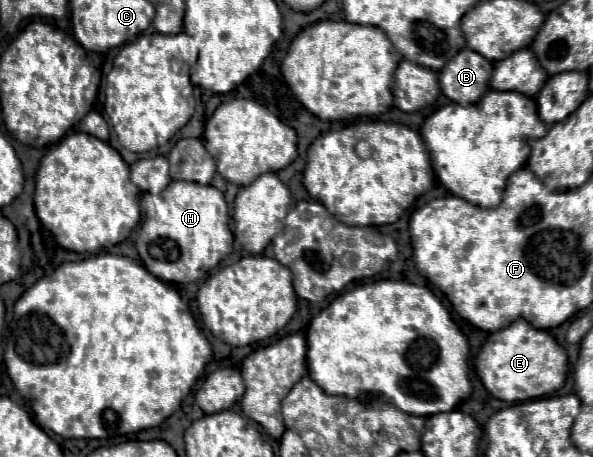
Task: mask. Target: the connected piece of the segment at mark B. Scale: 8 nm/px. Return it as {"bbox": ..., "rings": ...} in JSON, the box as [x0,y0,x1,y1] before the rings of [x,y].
{"bbox":[439,48,493,106],"rings":[[[463,48],[439,72],[441,92],[453,102],[469,106],[485,94],[491,72],[493,72],[493,62],[481,58],[481,54],[469,48]]]}

